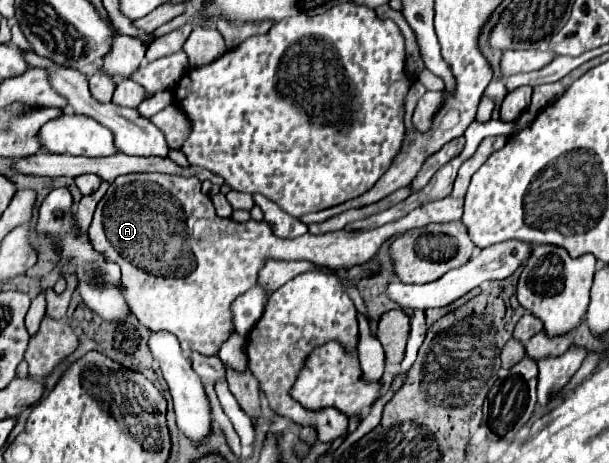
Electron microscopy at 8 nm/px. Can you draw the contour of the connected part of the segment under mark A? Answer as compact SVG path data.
M505 136L485 138L477 152L459 168L453 192L441 200L427 202L419 208L415 208L411 214L407 214L401 220L389 222L385 226L367 230L367 232L327 232L327 234L303 234L295 240L277 240L273 236L271 226L267 222L255 222L249 220L245 224L235 222L233 218L219 218L215 214L213 202L209 196L201 192L201 180L199 178L185 178L175 174L127 174L119 176L107 190L107 194L99 200L93 222L89 226L89 240L95 252L103 254L105 260L119 264L121 268L121 280L119 288L123 290L123 296L127 298L127 304L131 306L131 312L139 318L141 324L145 324L149 330L159 332L165 330L173 336L177 336L181 350L187 352L199 352L205 356L217 356L221 344L233 334L233 314L231 304L237 296L247 292L255 286L257 272L261 270L265 258L277 258L277 260L307 260L317 266L325 266L331 270L345 270L351 266L359 266L367 260L371 260L383 242L387 242L393 236L405 234L413 228L421 228L433 222L453 222L461 220L463 216L463 198L467 194L467 186L471 176L479 170L479 166L499 148L503 148L507 142Z

